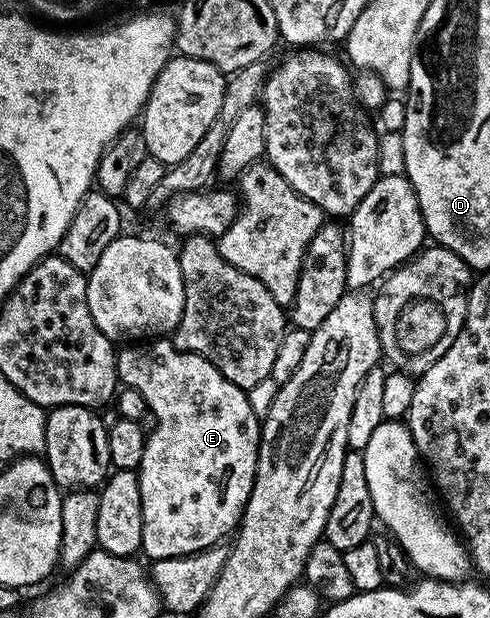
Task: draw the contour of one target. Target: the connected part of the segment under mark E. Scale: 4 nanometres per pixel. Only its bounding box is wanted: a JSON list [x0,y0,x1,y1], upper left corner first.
[116,337,261,560]

